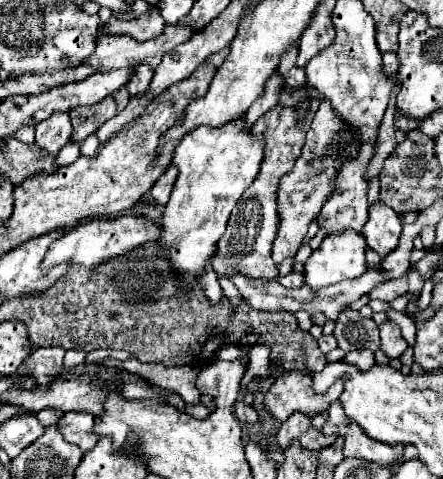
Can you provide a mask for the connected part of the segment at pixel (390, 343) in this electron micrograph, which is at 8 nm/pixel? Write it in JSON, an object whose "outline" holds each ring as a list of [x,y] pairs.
{"outline":[[[386,321],[380,325],[380,339],[382,339],[382,351],[390,359],[398,359],[408,349],[408,343],[400,335],[398,325],[392,321]]]}

